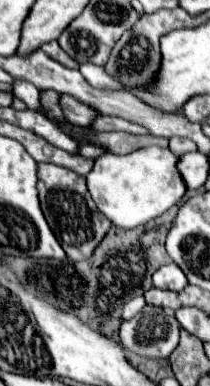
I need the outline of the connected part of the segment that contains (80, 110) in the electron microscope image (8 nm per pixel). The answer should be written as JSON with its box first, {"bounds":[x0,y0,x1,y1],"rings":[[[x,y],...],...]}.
{"bounds":[60,95,100,127],"rings":[[[62,95],[62,97],[60,97],[60,105],[62,105],[62,109],[64,109],[66,119],[68,119],[72,125],[90,127],[92,121],[100,115],[98,111],[94,111],[92,107],[76,101],[76,99],[70,97],[70,95]]]}

